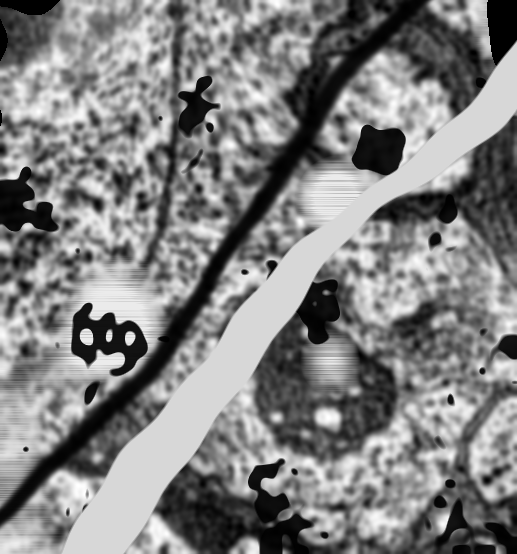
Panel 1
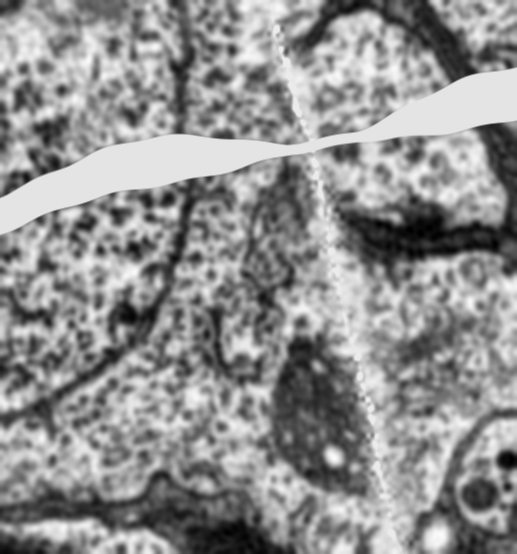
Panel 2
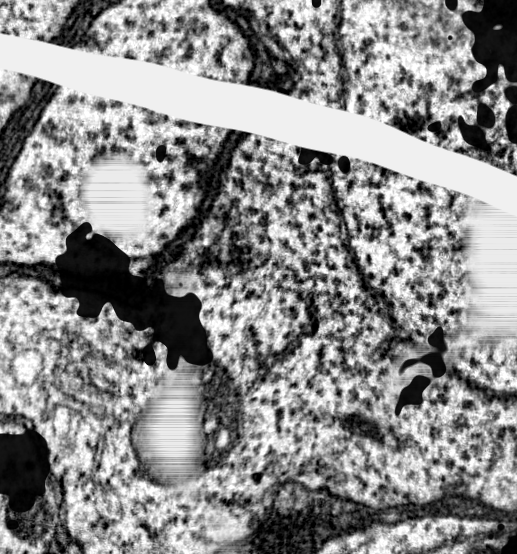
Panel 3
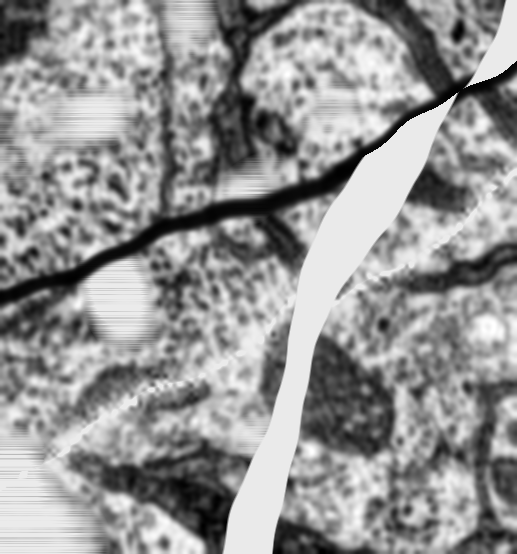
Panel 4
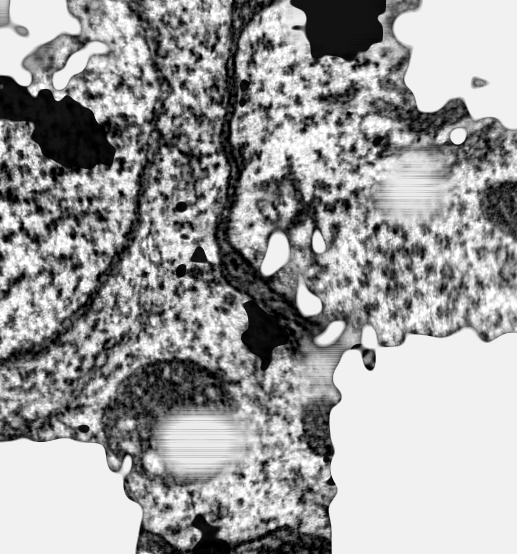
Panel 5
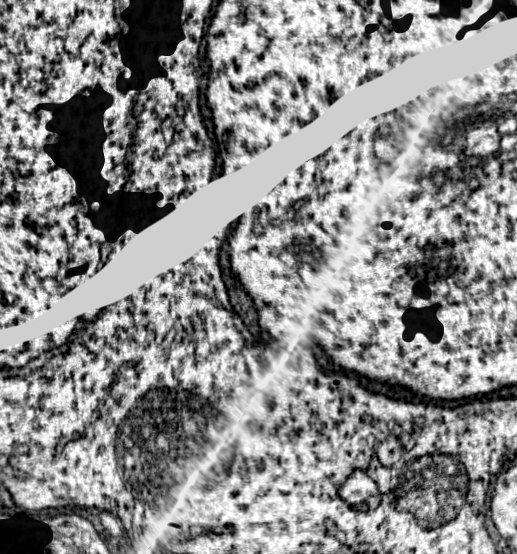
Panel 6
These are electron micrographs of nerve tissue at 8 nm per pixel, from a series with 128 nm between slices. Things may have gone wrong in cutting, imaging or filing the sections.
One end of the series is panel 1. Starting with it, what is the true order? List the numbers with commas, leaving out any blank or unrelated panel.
1, 2, 3, 4, 5, 6

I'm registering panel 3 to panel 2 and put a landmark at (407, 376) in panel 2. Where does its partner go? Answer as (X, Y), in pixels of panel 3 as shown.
(111, 379)

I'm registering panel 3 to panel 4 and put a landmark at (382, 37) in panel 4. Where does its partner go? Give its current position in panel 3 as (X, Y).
(114, 5)

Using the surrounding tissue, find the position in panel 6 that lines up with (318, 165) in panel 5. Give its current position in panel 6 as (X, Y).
(327, 210)

